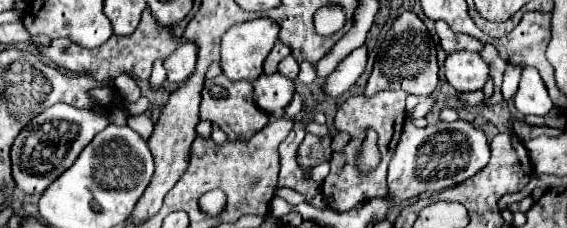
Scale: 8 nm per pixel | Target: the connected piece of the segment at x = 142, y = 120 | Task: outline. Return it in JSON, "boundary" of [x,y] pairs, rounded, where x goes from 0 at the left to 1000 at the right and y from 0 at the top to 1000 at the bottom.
{"boundary":[[[254,500],[228,504],[224,518],[224,548],[243,579],[254,614],[261,614],[272,570],[268,531]]]}

